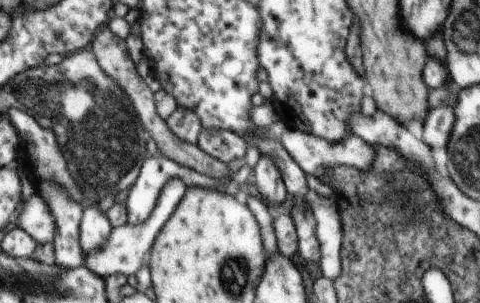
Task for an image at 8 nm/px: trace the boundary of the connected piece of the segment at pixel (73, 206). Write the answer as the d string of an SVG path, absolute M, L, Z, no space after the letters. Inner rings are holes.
M52 182L37 183L36 192L48 203L50 212L56 217L55 265L64 270L74 270L85 265L84 251L80 246L80 219L83 206L81 200L72 200L66 191Z

